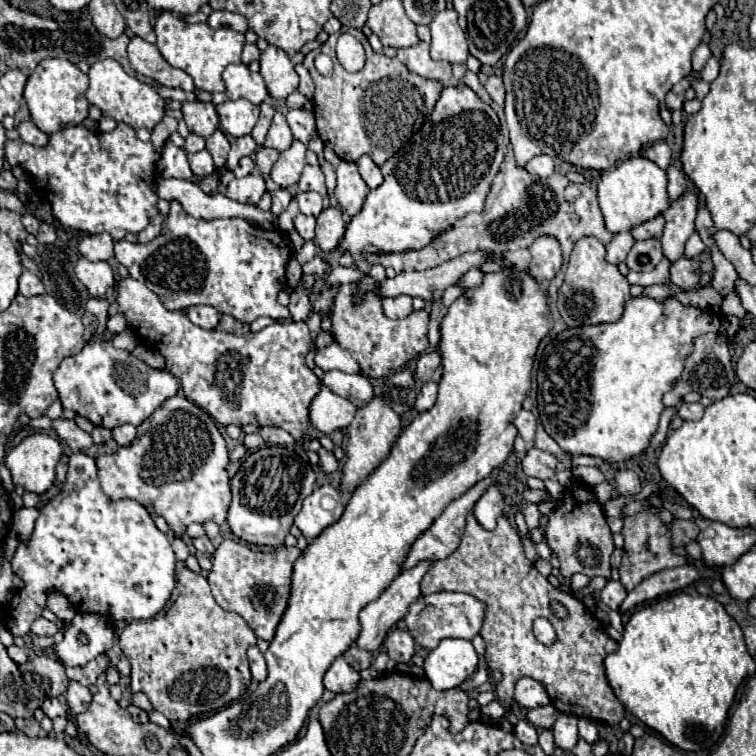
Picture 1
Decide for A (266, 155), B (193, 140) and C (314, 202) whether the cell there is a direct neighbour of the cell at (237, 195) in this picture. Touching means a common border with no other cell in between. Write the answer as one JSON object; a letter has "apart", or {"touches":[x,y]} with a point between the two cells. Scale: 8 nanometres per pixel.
{"A":{"touches":[260,173]},"B":"apart","C":"apart"}

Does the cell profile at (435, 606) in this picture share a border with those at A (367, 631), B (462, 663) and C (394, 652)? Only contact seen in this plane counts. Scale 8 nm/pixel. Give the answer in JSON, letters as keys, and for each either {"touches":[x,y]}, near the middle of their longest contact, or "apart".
{"A":{"touches":[410,606]},"B":{"touches":[447,638]},"C":{"touches":[412,637]}}

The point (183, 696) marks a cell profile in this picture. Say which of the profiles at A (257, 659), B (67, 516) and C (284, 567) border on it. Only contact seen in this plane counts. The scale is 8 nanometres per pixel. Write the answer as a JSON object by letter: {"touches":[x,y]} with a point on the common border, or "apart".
{"A":{"touches":[248,663]},"B":{"touches":[149,618]},"C":{"touches":[229,610]}}

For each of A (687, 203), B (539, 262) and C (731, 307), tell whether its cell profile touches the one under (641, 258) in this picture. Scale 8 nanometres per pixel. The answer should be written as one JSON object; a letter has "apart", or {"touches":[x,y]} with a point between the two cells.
{"A":{"touches":[661,248]},"B":"apart","C":"apart"}

